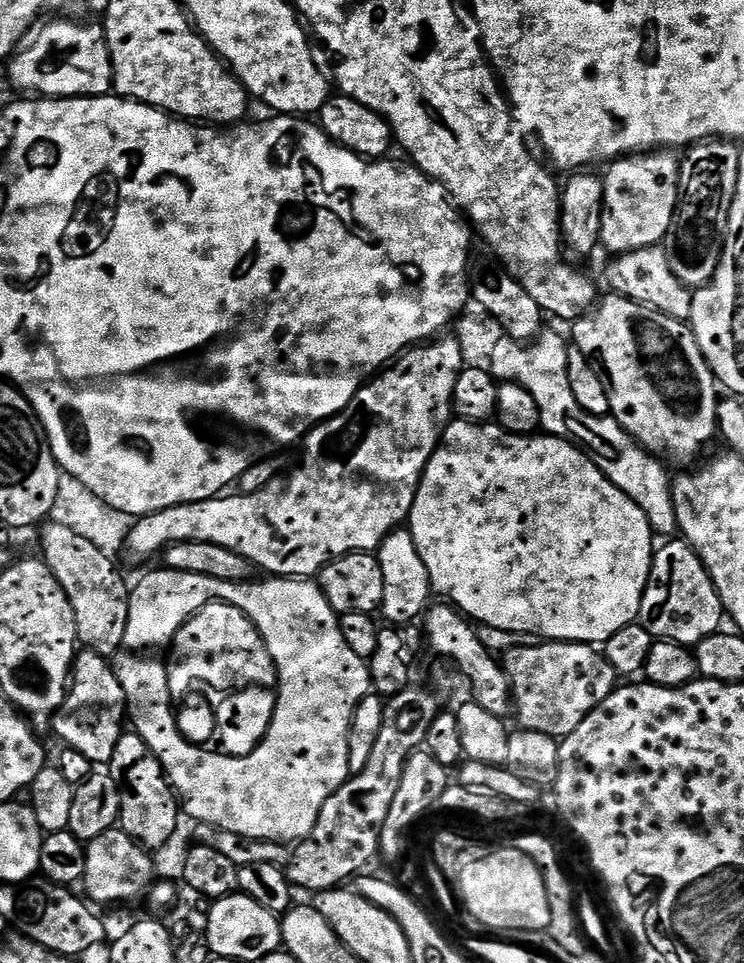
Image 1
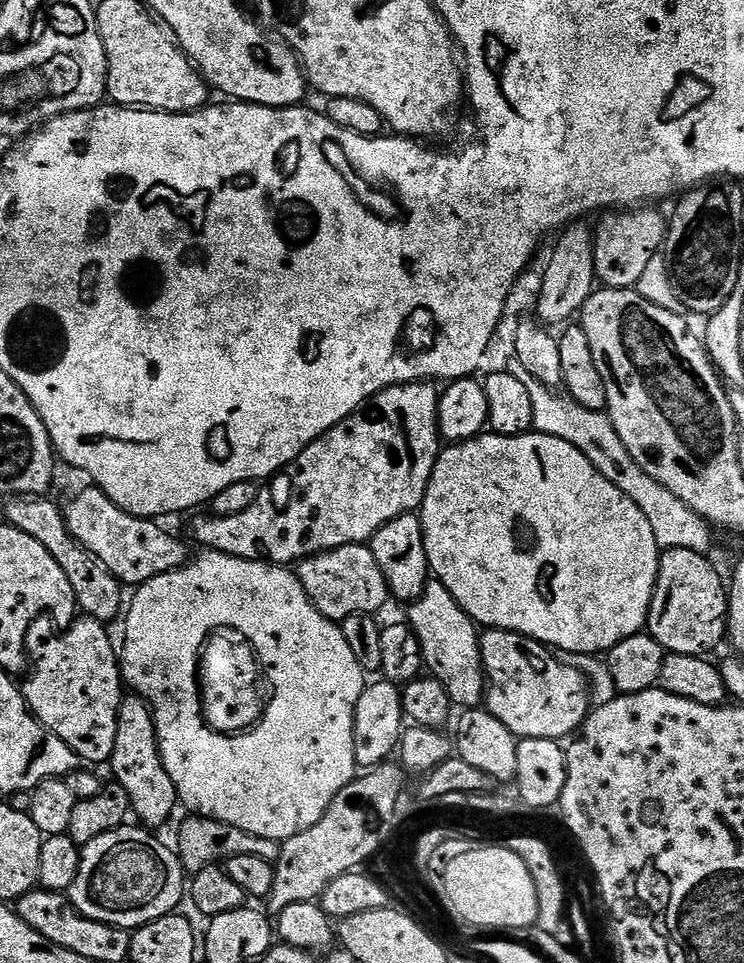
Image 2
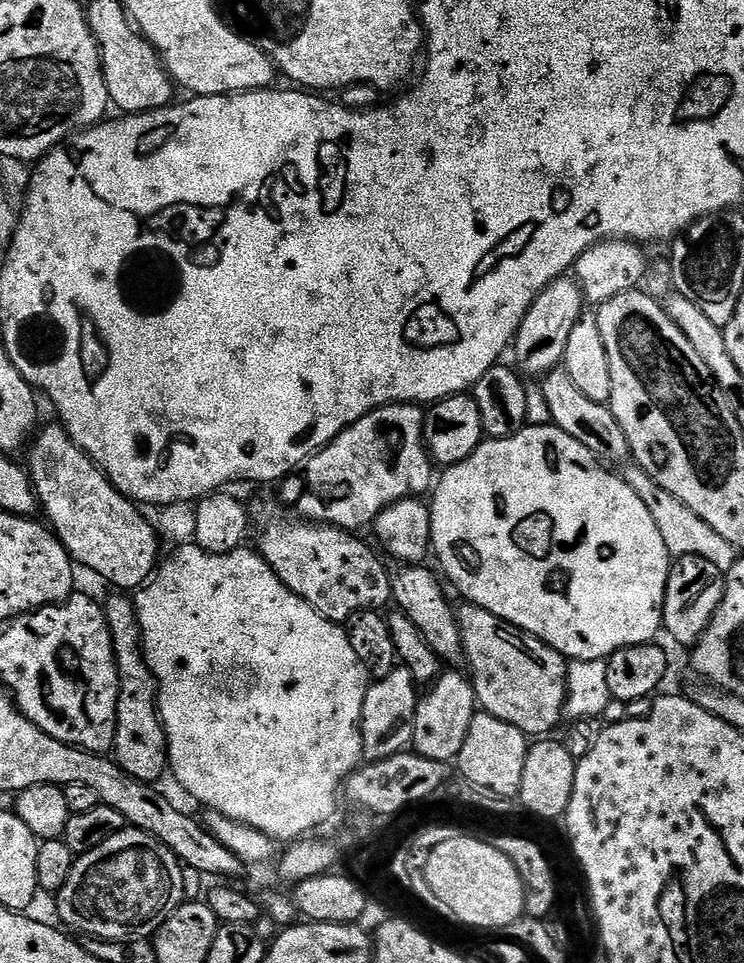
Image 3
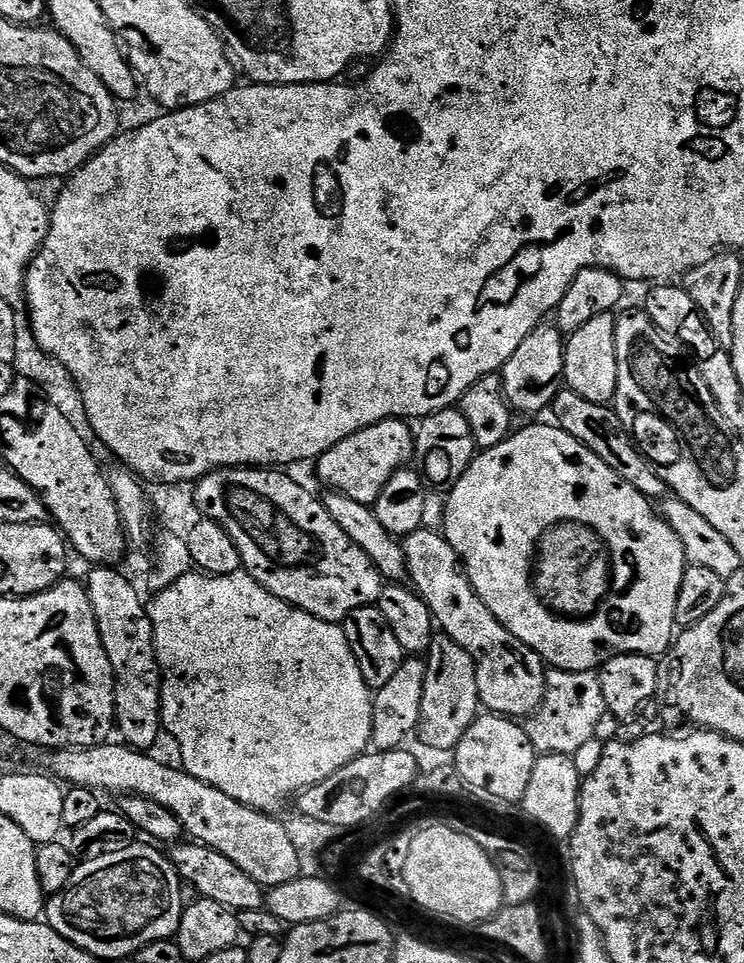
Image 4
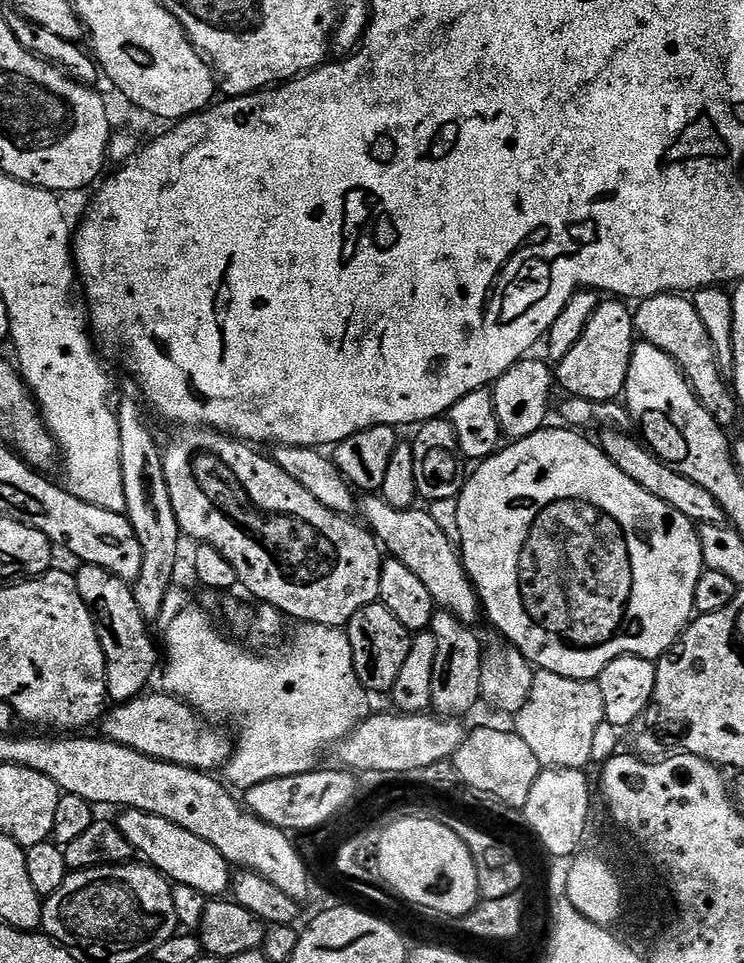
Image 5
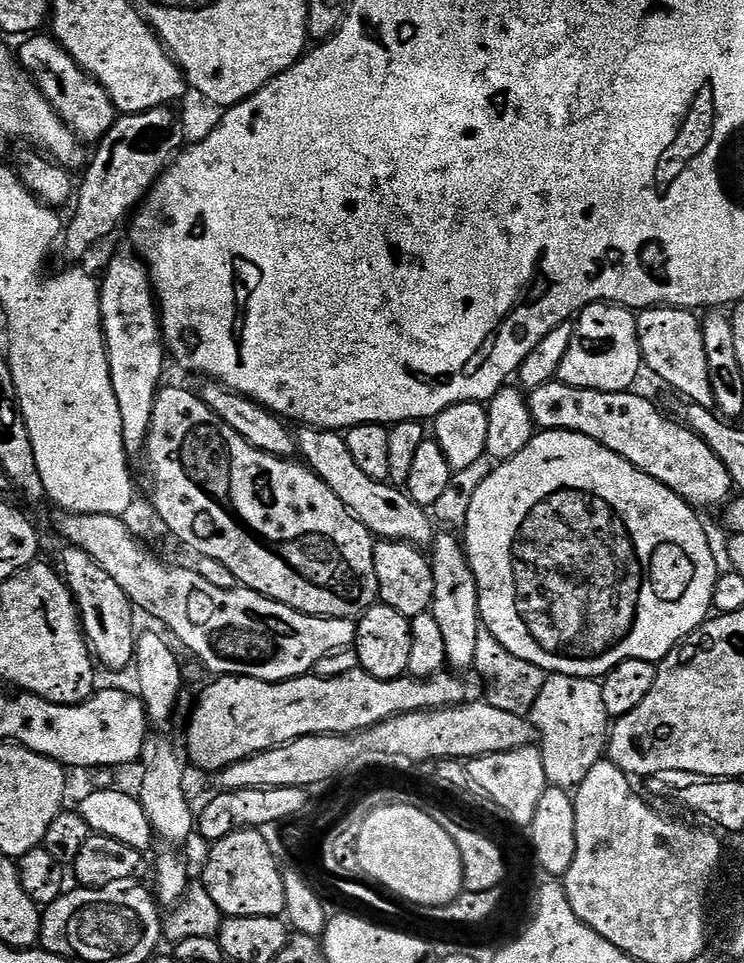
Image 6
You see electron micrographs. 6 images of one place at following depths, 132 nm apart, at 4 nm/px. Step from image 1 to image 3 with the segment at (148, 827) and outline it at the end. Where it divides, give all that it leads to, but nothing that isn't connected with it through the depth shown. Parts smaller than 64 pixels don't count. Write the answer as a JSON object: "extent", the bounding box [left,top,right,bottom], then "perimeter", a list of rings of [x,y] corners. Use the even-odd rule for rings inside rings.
{"extent":[102,594,168,784],"perimeter":[[[112,594],[108,601],[103,601],[102,607],[104,617],[110,630],[112,639],[112,649],[116,659],[116,669],[120,685],[118,686],[118,710],[116,711],[116,746],[114,749],[114,759],[119,764],[120,769],[126,774],[130,774],[135,780],[141,780],[143,784],[152,784],[159,778],[164,769],[168,768],[168,736],[164,733],[164,726],[160,722],[158,711],[158,693],[156,691],[156,679],[153,678],[148,664],[144,660],[144,649],[140,639],[140,623],[136,617],[136,605],[127,595]]]}

